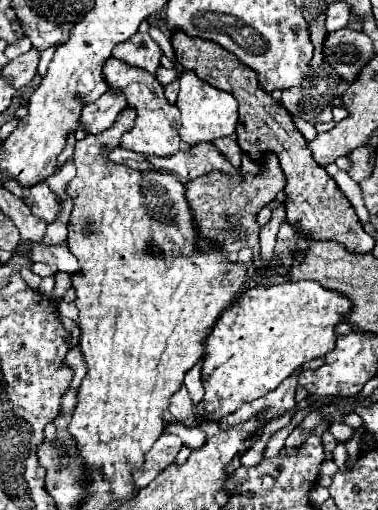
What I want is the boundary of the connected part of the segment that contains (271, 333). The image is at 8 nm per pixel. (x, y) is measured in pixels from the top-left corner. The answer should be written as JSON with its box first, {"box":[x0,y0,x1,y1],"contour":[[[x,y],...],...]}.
{"box":[197,282,351,420],"contour":[[[283,282],[277,286],[255,286],[245,292],[239,300],[239,308],[231,306],[219,320],[215,322],[209,340],[207,340],[207,354],[201,368],[201,382],[205,389],[205,397],[197,410],[203,420],[223,420],[231,412],[239,410],[243,404],[265,396],[267,392],[275,390],[283,378],[293,374],[305,362],[325,356],[335,348],[335,332],[333,326],[343,322],[343,316],[351,310],[351,302],[333,290],[325,290],[317,282]]]}

